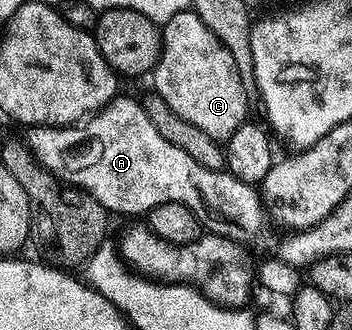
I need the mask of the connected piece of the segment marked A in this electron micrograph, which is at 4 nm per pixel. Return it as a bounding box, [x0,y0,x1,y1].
[27,95,267,243]

